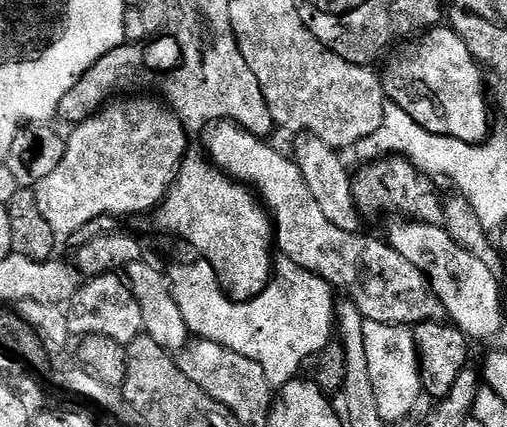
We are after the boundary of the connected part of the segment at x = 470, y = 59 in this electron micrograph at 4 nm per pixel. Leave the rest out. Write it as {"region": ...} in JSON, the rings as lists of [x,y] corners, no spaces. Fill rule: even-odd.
{"region":[[[440,24],[404,45],[399,55],[387,66],[385,86],[390,97],[404,109],[422,128],[443,137],[453,137],[462,142],[482,144],[488,141],[487,134],[487,94],[483,91],[485,70],[475,60],[465,40],[450,25]]]}

